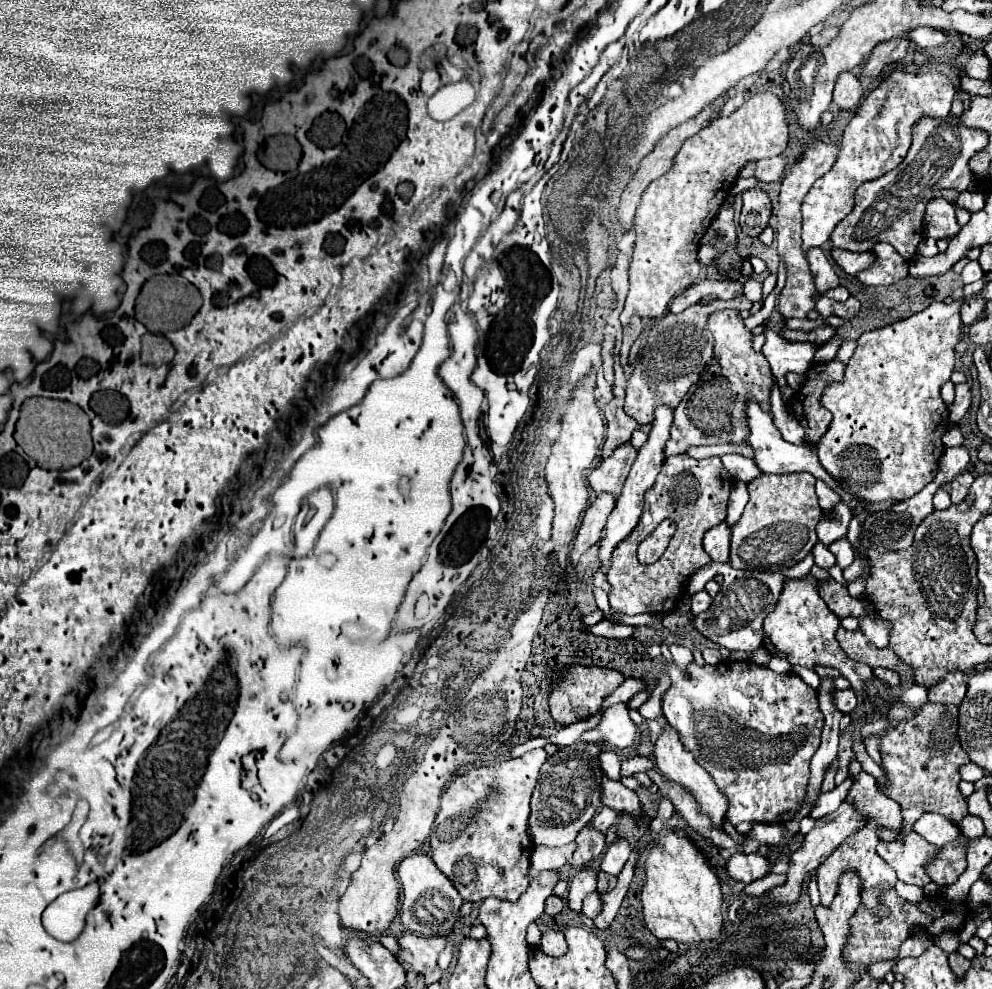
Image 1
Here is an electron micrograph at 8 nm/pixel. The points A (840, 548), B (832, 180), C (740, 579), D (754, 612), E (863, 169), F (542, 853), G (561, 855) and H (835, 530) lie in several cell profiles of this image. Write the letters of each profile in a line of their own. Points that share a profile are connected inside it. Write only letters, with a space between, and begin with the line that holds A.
A
B E
C D
F G
H

